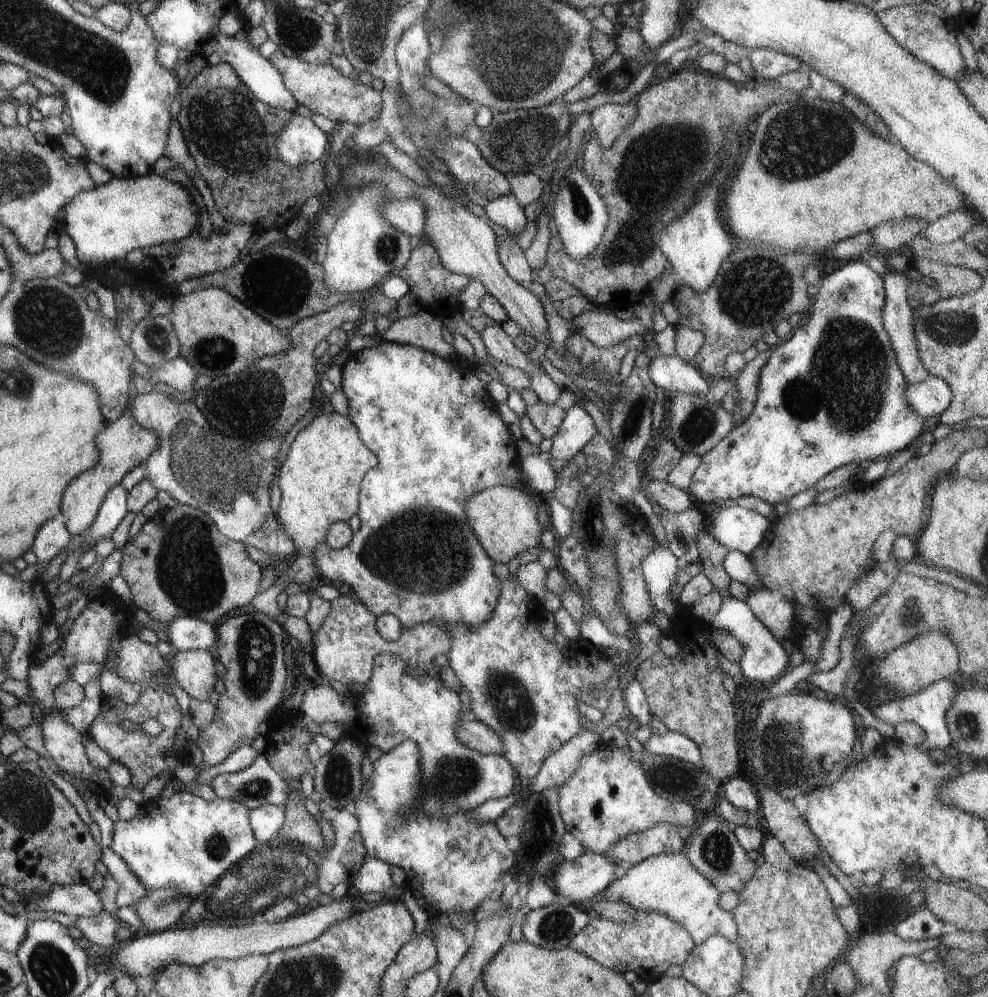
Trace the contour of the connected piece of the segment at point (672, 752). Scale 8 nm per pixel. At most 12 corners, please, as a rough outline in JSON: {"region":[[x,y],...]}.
{"region":[[679,732],[651,734],[642,744],[651,754],[700,764],[695,742]]}

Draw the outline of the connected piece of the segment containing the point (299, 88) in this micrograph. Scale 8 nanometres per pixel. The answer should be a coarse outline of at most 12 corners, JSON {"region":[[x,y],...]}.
{"region":[[279,50],[267,60],[296,104],[337,124],[378,115],[380,92]]}

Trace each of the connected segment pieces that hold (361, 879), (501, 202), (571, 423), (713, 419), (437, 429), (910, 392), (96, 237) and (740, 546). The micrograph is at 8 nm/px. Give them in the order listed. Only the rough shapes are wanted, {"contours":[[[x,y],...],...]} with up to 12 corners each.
{"contours":[[[366,856],[350,884],[359,894],[393,886],[388,862]],[[512,193],[486,201],[485,216],[511,238],[525,228]],[[577,404],[565,411],[546,458],[568,461],[595,432]],[[678,393],[667,410],[669,442],[700,458],[735,425],[703,394]],[[377,340],[341,365],[377,464],[309,554],[377,617],[477,628],[463,500],[520,487],[472,366]],[[943,378],[905,384],[903,400],[919,418],[941,415],[951,402]],[[153,171],[65,206],[77,266],[198,228],[197,197]],[[743,506],[713,510],[707,534],[745,557],[771,524]]]}

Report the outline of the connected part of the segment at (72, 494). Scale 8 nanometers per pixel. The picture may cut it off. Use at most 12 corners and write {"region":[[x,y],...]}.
{"region":[[127,408],[95,435],[98,461],[72,478],[60,516],[72,537],[88,528],[104,494],[158,445]]}

